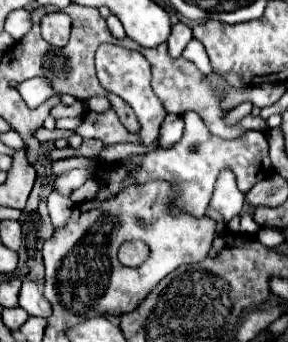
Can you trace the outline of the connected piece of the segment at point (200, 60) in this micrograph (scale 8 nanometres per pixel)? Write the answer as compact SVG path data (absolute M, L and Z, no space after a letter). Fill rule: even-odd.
M191 38L189 44L185 46L185 50L183 50L181 56L183 56L185 60L193 62L193 64L203 72L203 74L213 74L211 64L209 64L209 58L207 58L207 54L205 54L205 48L203 48L203 44L201 44L199 40Z

